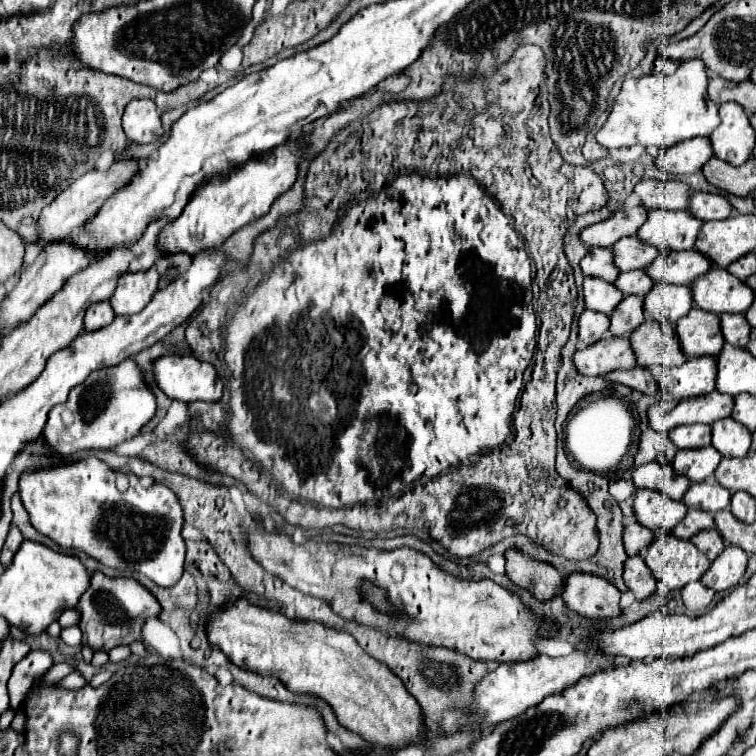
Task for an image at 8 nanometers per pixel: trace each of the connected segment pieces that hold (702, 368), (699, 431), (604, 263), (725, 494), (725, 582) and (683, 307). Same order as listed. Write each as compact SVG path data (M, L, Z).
M687 359L681 367L669 369L669 377L665 383L657 383L661 391L669 393L673 399L693 399L713 391L713 379L717 367L713 367L713 359Z
M701 423L693 425L681 425L671 430L669 437L680 449L699 449L711 445L711 427L705 427Z
M589 249L589 253L579 263L585 277L601 277L607 283L613 283L619 275L617 267L613 267L611 249Z
M709 481L709 483L699 483L699 485L693 483L681 501L687 507L697 507L707 513L717 513L729 505L729 495L731 495L729 491Z
M725 547L725 551L711 563L701 583L715 591L727 591L739 583L747 569L747 555L739 547Z
M655 284L645 296L643 311L649 313L651 319L659 323L675 323L689 313L693 307L693 299L689 295L689 287L685 285Z

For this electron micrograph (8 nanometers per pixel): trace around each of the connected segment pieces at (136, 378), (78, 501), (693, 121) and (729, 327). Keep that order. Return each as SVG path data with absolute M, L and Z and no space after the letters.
M133 359L119 363L117 367L107 367L105 371L93 371L93 375L89 375L89 379L85 379L85 383L77 385L69 399L57 407L53 407L49 411L49 419L47 425L43 429L43 443L47 445L47 455L55 457L71 457L77 451L85 451L85 449L111 449L127 439L133 439L139 429L155 415L155 397L149 389L139 389L139 385L143 385L143 375L137 367L137 363Z
M93 457L73 465L25 473L19 481L19 495L31 517L31 525L37 527L39 533L51 537L57 545L65 549L79 549L113 569L139 571L159 587L173 587L181 579L185 563L185 539L181 537L183 509L177 495L161 483L153 483L145 489L135 475L131 475L131 487L125 493L119 493L115 477L117 473L107 463Z
M697 59L681 63L673 75L651 73L639 79L625 79L605 125L595 135L597 143L607 149L633 145L669 149L693 137L709 137L719 123L719 115L717 105L709 103L705 95L707 81L705 65Z
M721 315L719 321L721 321L719 325L721 325L725 343L733 347L745 347L745 343L749 341L751 327L745 323L743 315Z

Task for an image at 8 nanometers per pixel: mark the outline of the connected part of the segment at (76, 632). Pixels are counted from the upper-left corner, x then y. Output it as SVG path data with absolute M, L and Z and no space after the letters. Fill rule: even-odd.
M69 627L69 629L63 629L61 631L61 635L59 635L59 639L63 641L63 643L67 643L67 645L81 645L81 629L79 627Z

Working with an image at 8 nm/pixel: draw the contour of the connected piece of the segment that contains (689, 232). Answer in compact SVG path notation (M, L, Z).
M647 211L647 221L639 227L637 237L659 251L687 251L693 249L701 225L689 211Z

